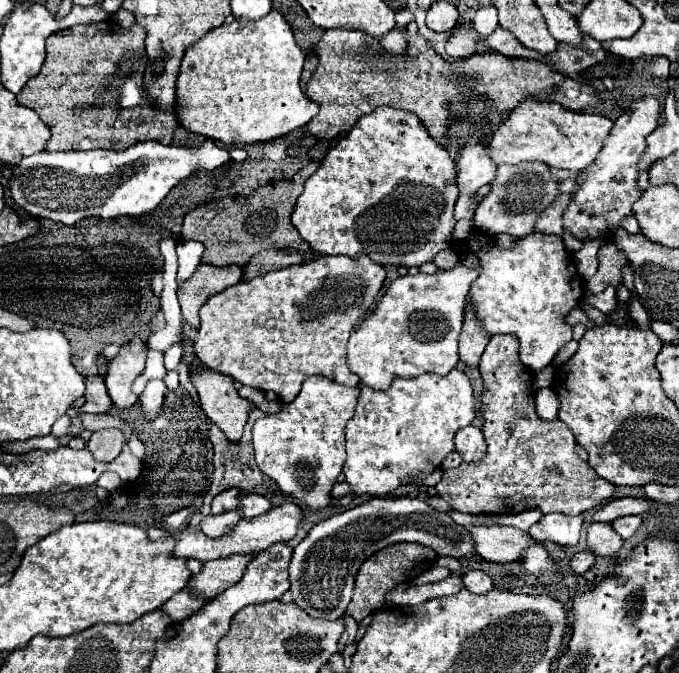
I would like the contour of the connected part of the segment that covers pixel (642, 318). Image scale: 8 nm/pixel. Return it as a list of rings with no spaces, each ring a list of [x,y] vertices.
[[[634,293],[632,295],[632,299],[628,301],[628,315],[638,323],[638,327],[648,327],[650,325],[650,317],[648,317],[648,313],[646,313],[646,309],[642,307],[642,303],[640,303],[640,299],[638,299],[638,295]]]

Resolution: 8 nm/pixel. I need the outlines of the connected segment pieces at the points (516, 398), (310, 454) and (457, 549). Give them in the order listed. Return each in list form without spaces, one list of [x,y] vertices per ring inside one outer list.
[[[468,301],[464,329],[458,341],[460,361],[470,367],[478,367],[480,363],[480,373],[486,387],[482,395],[482,431],[488,441],[488,453],[478,463],[462,463],[456,469],[446,469],[436,485],[438,495],[446,499],[452,509],[472,515],[514,515],[532,507],[538,507],[544,515],[554,511],[580,515],[602,501],[608,501],[614,485],[598,477],[598,473],[578,457],[576,439],[568,431],[566,423],[560,419],[548,423],[536,417],[532,371],[522,367],[516,335],[490,337],[482,329],[474,305]]]
[[[320,375],[308,377],[300,395],[278,415],[266,415],[252,427],[254,455],[260,471],[276,481],[278,489],[302,509],[320,511],[332,501],[332,487],[346,459],[344,427],[356,409],[360,387],[344,387]]]
[[[376,497],[348,511],[336,513],[330,519],[320,521],[298,543],[290,563],[292,601],[310,617],[344,617],[344,611],[352,599],[354,577],[360,565],[376,551],[402,541],[420,543],[434,549],[438,555],[450,555],[456,559],[474,551],[466,529],[454,525],[454,519],[448,513],[440,513],[426,501],[416,497]]]

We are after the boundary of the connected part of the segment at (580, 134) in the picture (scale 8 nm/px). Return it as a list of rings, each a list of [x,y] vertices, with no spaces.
[[[524,99],[494,133],[488,151],[496,165],[508,163],[518,165],[522,161],[542,161],[548,167],[568,169],[578,173],[586,169],[604,145],[604,137],[610,133],[612,121],[598,113],[576,113],[558,107],[558,103],[538,103],[534,99]]]

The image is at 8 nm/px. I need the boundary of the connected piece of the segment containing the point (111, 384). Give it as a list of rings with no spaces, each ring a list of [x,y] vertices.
[[[134,337],[132,343],[122,345],[118,357],[110,361],[106,387],[118,409],[130,409],[138,401],[130,387],[134,379],[144,371],[146,353],[148,353],[146,343],[140,337]]]

